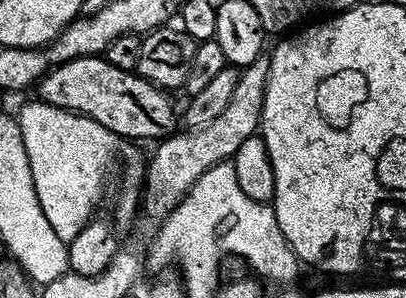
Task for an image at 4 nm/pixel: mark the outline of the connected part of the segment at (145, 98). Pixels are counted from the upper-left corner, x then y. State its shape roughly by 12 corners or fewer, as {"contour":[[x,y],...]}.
{"contour":[[104,56],[54,67],[37,97],[129,138],[170,137],[162,87]]}

